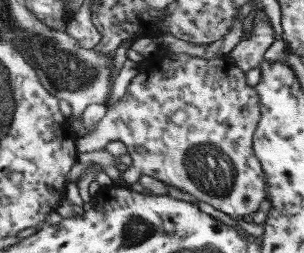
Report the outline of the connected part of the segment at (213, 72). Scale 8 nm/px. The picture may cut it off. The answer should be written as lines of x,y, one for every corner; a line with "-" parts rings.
174,52
170,53
170,55
158,56
157,59
145,59
143,64
138,65
137,69
137,75
127,85
126,92
124,92
122,98
114,102
110,108
107,108
106,115
96,124
94,131
75,140
73,144
76,146
78,153
100,151
105,149
108,142
120,141
120,143
125,144
126,153
132,159
132,165
121,173
121,177
125,179
126,183
132,184
138,181
142,175
150,175
150,177
172,185
172,187
176,187
176,189
180,189
184,193
194,195
199,202
208,203
214,209
218,209
218,211
222,211
222,213
226,213
226,215
234,219
251,220
253,213
258,211
260,203
266,201
266,180
264,180
262,164
258,161
256,154
254,154
254,148
252,148
254,131
258,121
260,121
260,98
258,98
256,88
248,84
245,77
247,73
226,57
218,56
218,58
208,60
202,57
192,57
186,53

